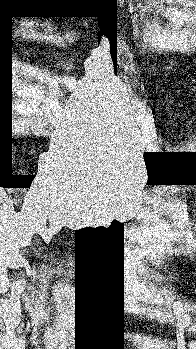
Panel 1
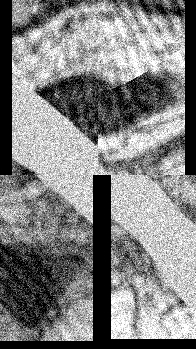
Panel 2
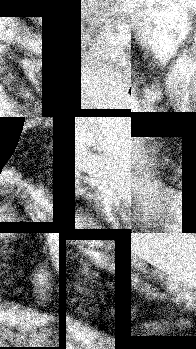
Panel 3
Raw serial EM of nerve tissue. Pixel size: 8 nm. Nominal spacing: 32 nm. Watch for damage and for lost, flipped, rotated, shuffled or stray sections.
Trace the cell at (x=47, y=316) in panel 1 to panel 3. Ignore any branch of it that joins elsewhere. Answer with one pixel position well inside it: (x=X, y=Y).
(x=191, y=86)

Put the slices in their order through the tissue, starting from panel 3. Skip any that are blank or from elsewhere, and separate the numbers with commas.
3, 2, 1

